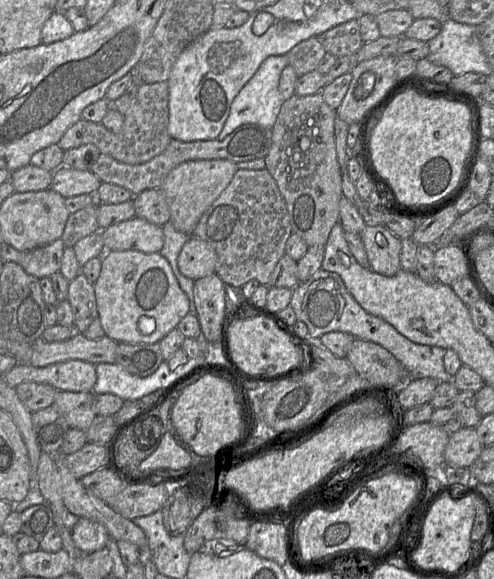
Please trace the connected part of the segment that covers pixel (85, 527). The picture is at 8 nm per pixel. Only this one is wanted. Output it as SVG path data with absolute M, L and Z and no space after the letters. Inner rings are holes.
M82 517L72 528L71 536L75 546L84 553L93 553L103 549L111 538L102 524Z

